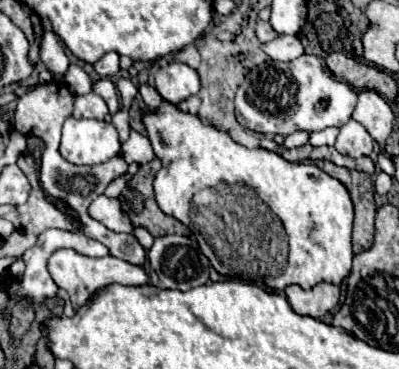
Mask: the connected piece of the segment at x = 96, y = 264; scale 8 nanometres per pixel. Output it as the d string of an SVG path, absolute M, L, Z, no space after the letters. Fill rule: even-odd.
M59 249L51 255L49 263L49 273L53 277L53 281L65 289L69 293L69 299L71 299L71 305L75 311L79 311L85 303L89 303L89 299L93 299L93 295L101 289L101 287L107 287L107 285L113 285L113 283L119 283L119 285L147 285L149 283L149 277L145 273L143 267L139 265L133 265L133 263L127 263L123 259L117 259L117 257L101 257L101 259L93 259L93 257L85 257L85 255L79 255L77 251L73 249Z

